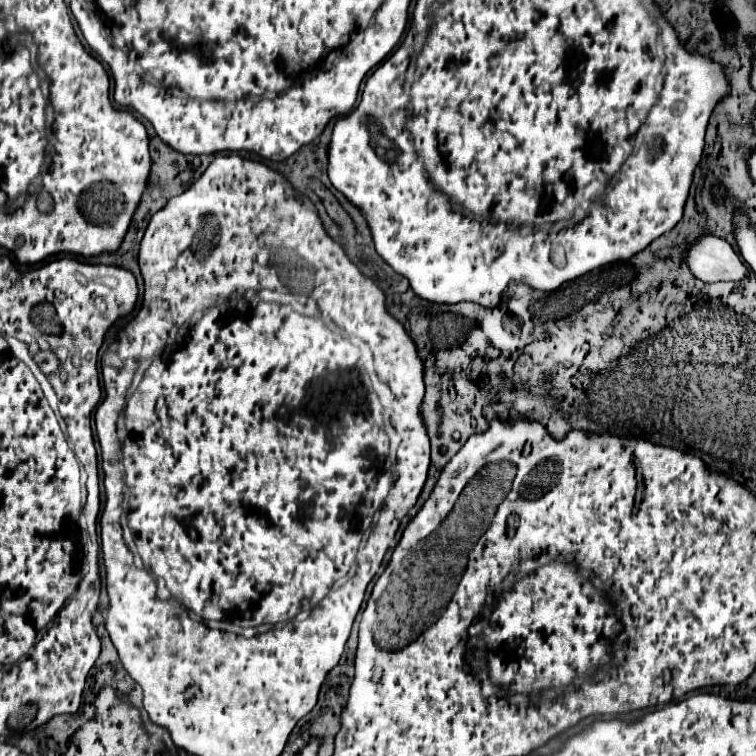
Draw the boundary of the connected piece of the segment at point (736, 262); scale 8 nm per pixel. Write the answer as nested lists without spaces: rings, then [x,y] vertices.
[[[706,235],[688,249],[688,267],[704,283],[740,281],[748,273],[730,243],[716,235]]]

